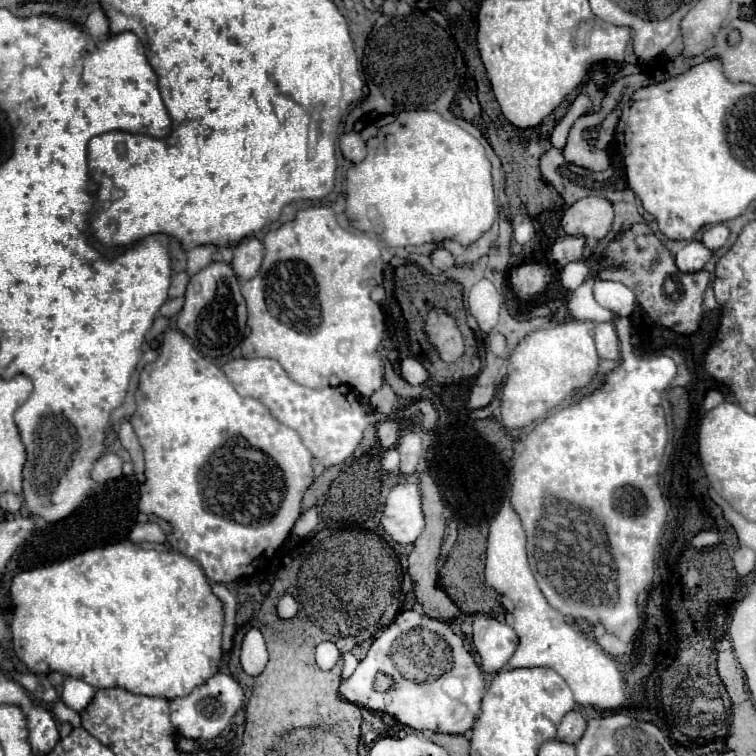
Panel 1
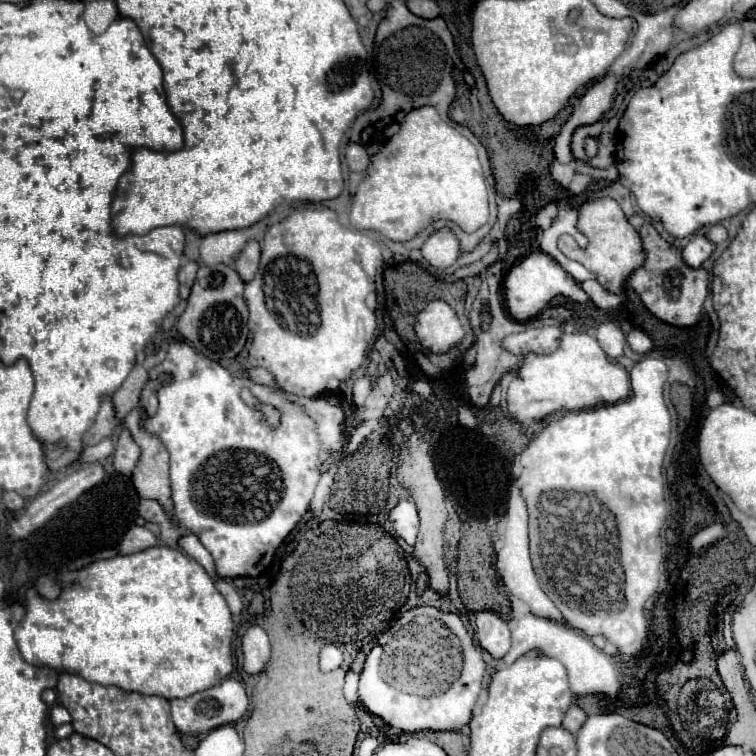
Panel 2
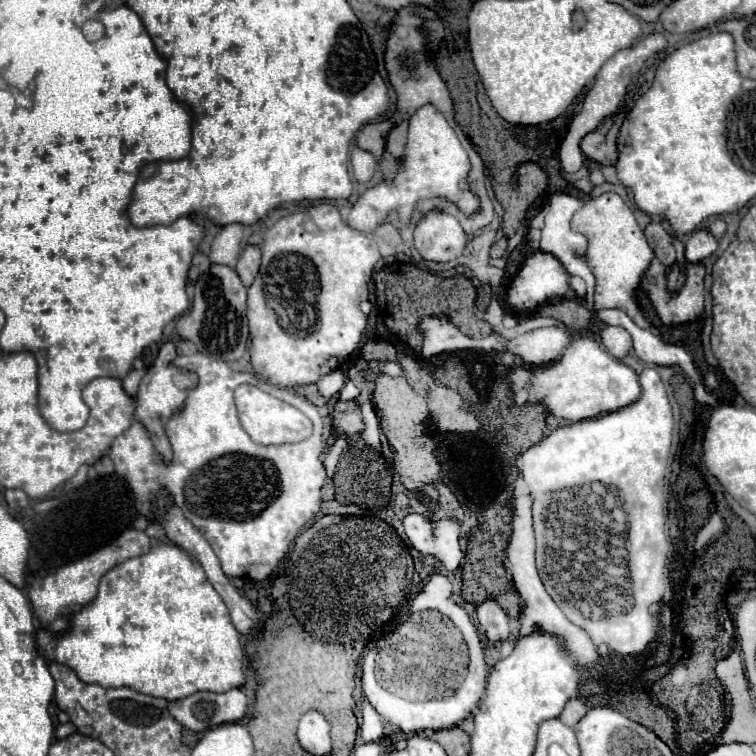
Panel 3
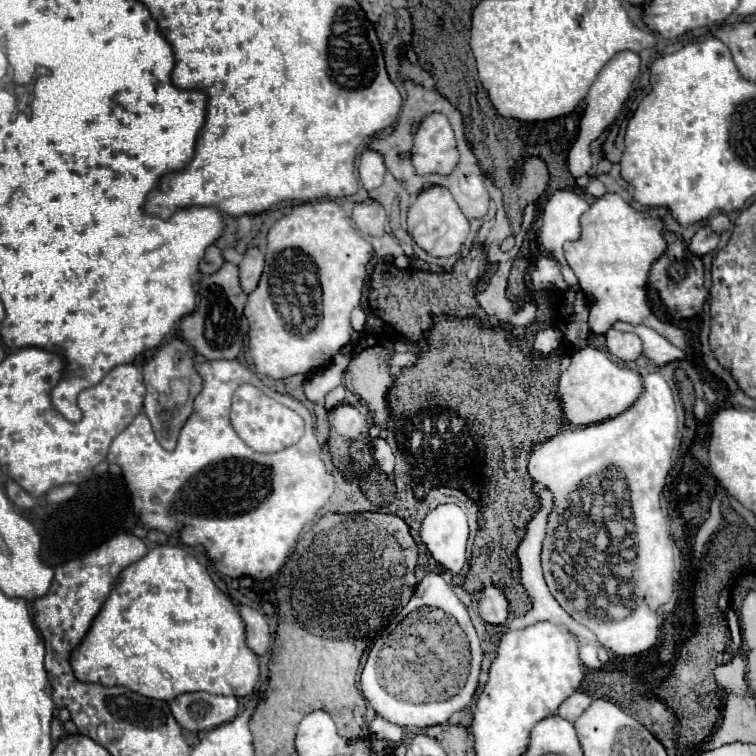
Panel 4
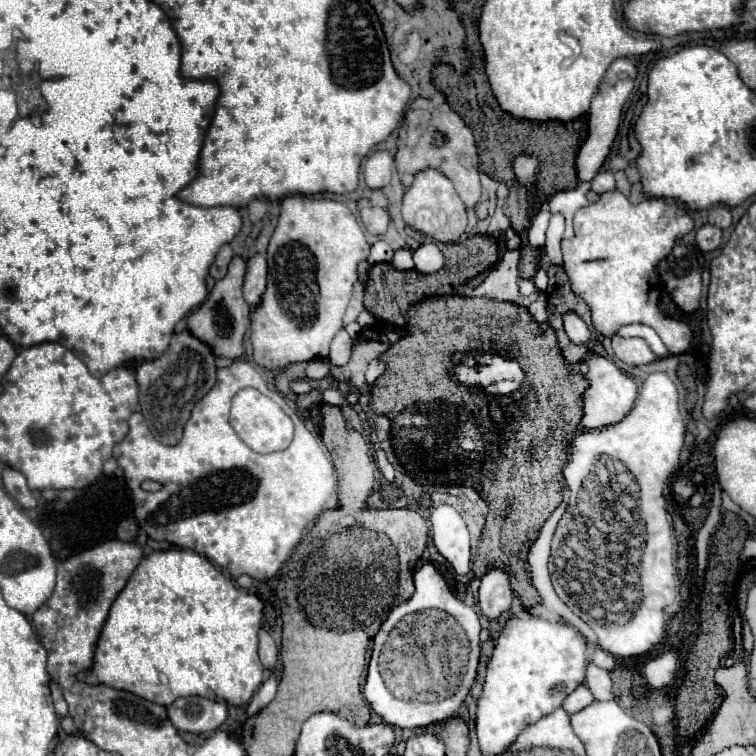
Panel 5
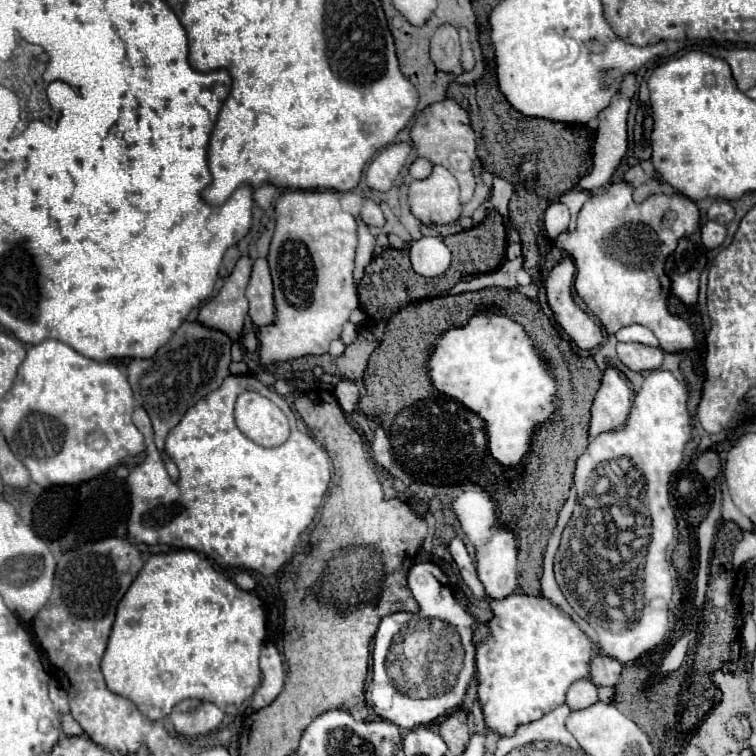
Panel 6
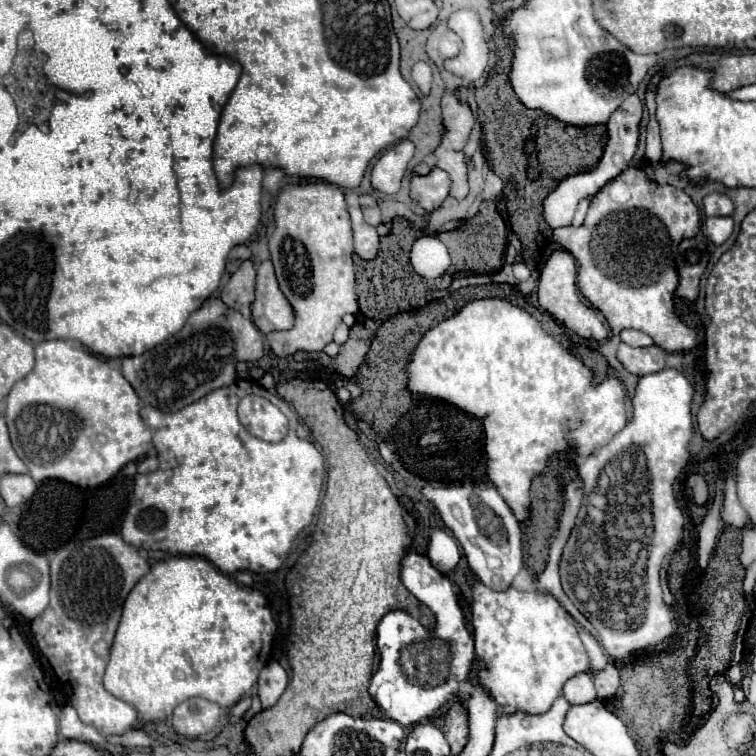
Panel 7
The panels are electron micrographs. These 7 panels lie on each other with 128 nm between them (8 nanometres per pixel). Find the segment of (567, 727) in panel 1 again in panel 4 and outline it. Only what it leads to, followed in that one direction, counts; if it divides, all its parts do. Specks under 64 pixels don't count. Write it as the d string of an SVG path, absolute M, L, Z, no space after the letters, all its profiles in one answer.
M576 692L576 694L572 694L570 698L566 698L566 700L562 702L558 714L560 714L564 720L568 720L568 722L576 722L576 720L580 718L580 714L590 706L590 702L592 702L592 698L590 698L588 694Z

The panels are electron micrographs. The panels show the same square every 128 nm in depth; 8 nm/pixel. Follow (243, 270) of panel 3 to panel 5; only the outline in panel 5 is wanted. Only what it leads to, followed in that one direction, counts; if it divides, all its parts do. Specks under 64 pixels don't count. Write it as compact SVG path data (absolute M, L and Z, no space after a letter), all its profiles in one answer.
M254 254L246 262L246 278L244 278L244 300L250 306L256 306L266 290L266 258L262 254Z

